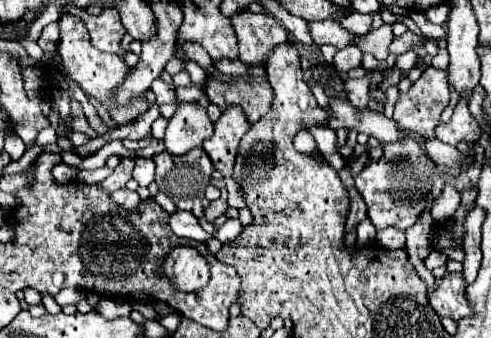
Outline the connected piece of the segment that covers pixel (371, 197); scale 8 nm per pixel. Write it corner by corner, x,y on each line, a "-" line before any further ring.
401,140
383,146
383,150
383,158
371,158
363,172
355,178
355,188
363,196
367,204
367,216
371,218
375,228
395,226
405,230
419,220
419,214
425,208
431,208
435,196
443,190
445,182
439,168
435,168
435,162
423,156
423,148
419,148
415,140

